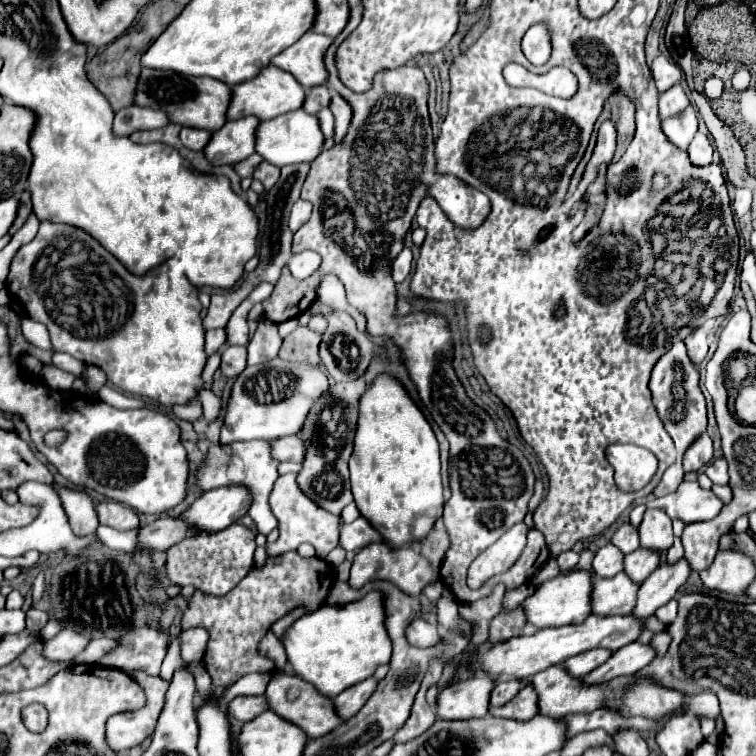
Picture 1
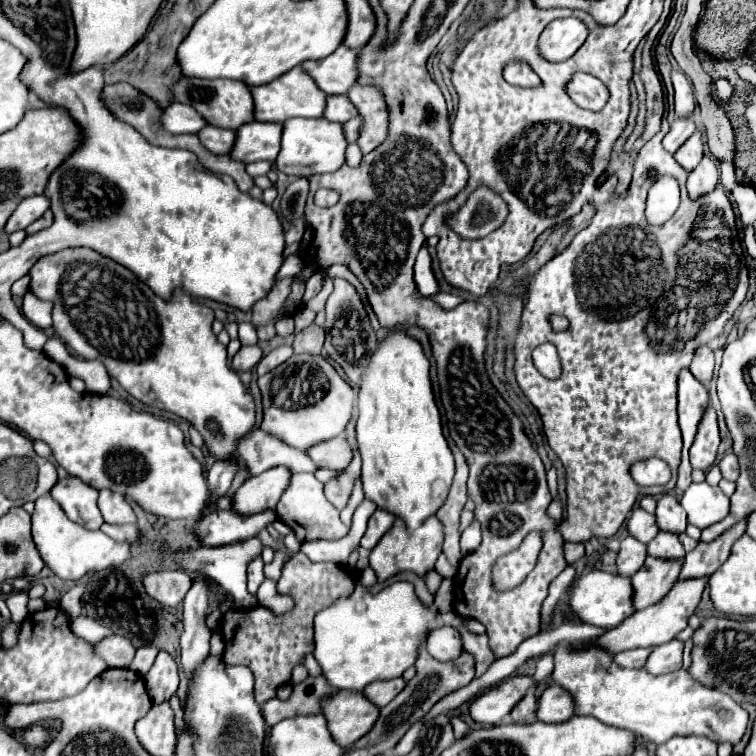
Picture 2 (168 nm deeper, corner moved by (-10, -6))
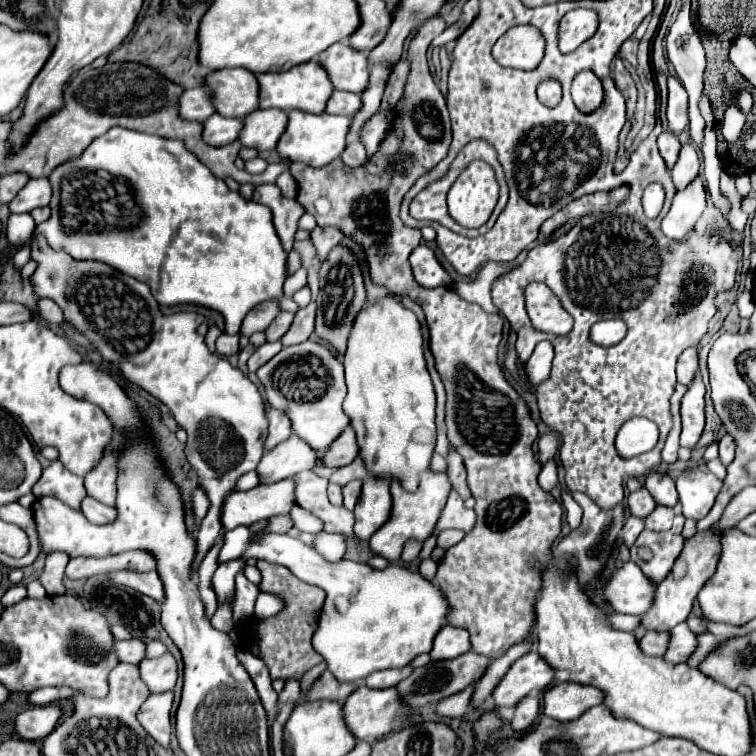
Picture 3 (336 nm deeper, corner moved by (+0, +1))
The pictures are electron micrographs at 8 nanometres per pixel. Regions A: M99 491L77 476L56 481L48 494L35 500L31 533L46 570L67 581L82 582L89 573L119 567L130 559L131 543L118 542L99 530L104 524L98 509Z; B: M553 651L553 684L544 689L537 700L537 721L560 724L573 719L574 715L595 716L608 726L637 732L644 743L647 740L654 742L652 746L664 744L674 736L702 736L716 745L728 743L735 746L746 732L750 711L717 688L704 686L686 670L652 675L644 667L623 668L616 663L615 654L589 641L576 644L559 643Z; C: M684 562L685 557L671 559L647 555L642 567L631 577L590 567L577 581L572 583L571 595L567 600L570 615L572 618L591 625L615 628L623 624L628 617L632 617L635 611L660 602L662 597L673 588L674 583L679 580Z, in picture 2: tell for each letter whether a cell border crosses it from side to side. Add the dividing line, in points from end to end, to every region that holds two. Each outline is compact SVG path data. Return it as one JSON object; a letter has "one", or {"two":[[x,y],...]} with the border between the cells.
{"A":{"two":[[49,493],[65,514],[75,523],[79,523],[88,529],[98,530]]},"B":{"two":[[553,684],[563,687],[574,698],[575,714]]},"C":{"two":[[631,577],[631,585],[634,588],[635,610]]}}

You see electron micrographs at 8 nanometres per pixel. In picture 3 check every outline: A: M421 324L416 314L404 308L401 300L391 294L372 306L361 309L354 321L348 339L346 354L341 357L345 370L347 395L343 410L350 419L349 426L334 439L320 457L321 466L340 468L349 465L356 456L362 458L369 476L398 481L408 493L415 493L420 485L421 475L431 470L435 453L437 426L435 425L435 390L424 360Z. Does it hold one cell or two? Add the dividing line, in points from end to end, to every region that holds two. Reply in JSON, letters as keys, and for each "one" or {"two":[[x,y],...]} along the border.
{"A":{"two":[[349,425],[355,434],[358,455]]}}

